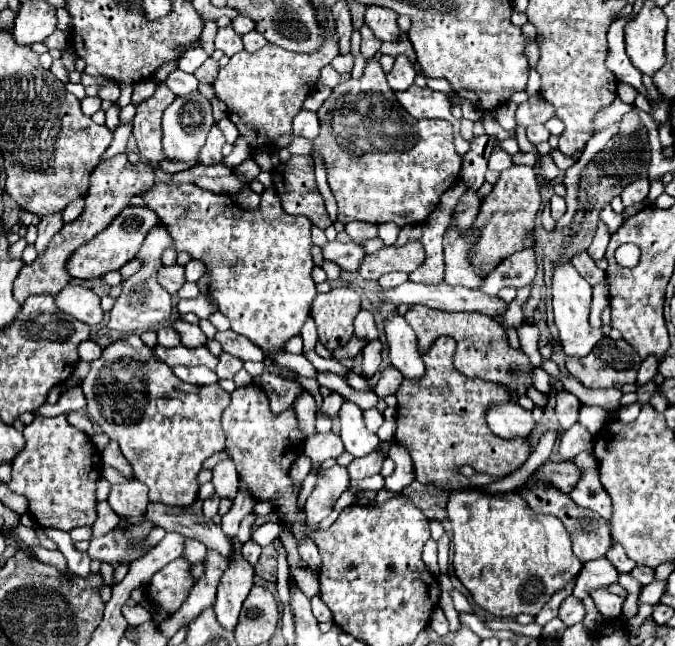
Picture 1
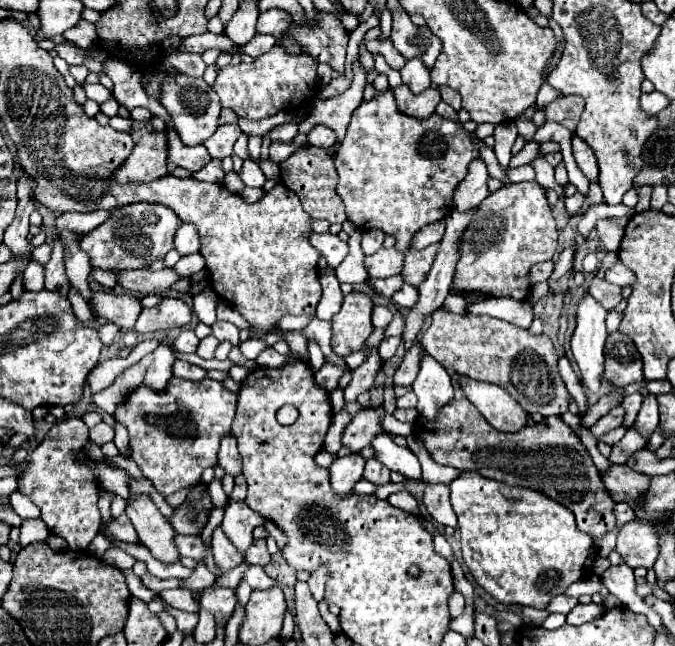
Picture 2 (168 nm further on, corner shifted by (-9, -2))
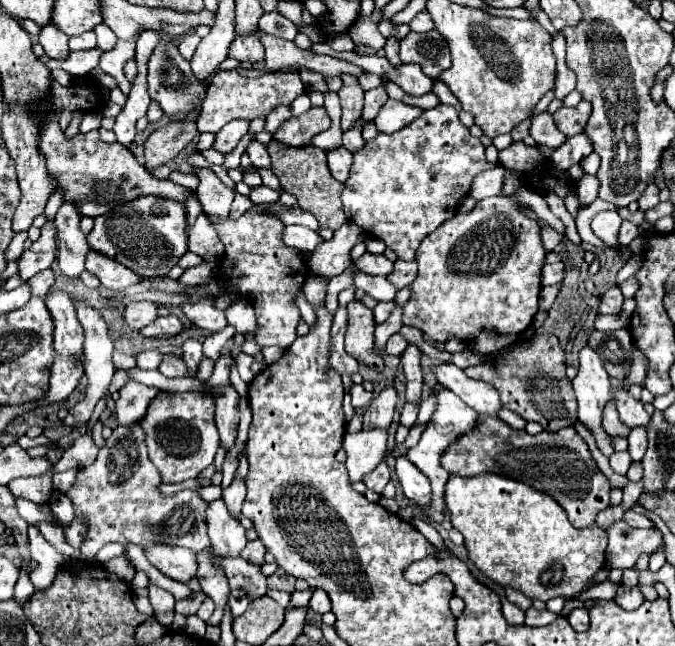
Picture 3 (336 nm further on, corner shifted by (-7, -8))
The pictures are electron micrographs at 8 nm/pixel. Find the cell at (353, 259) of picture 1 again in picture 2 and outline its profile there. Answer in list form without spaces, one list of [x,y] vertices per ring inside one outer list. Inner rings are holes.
[[[326,232],[326,234],[312,234],[310,236],[312,246],[316,246],[320,250],[320,254],[328,260],[330,268],[336,268],[346,256],[348,256],[348,244],[338,240],[338,236]]]

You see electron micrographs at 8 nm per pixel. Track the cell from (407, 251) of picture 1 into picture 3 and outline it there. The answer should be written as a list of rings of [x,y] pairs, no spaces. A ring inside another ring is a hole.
[[[364,252],[358,260],[356,260],[356,266],[362,270],[362,272],[366,272],[366,274],[374,274],[374,276],[388,276],[390,272],[392,272],[392,262],[384,256],[384,254],[380,254],[380,256],[376,256],[376,254],[370,254],[370,252]]]

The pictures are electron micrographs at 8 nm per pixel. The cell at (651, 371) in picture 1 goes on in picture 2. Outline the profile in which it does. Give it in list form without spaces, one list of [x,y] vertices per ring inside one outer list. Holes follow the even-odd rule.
[[[648,394],[648,396],[644,396],[644,404],[642,404],[640,412],[638,412],[638,418],[636,418],[636,424],[634,426],[648,440],[650,434],[654,432],[656,424],[658,424],[658,404],[656,404],[656,396],[654,394]]]

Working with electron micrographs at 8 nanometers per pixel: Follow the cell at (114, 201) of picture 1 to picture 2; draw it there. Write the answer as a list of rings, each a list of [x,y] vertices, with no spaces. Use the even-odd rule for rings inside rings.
[[[146,132],[134,146],[130,158],[126,158],[124,166],[116,170],[114,178],[120,184],[128,182],[154,182],[166,176],[166,134],[162,132]]]

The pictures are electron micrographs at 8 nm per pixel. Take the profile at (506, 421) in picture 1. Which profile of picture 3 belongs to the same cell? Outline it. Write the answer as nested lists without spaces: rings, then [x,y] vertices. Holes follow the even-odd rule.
[[[438,364],[436,368],[432,368],[432,372],[438,384],[452,390],[462,402],[466,402],[478,414],[498,416],[502,404],[500,404],[500,394],[496,392],[494,386],[468,378],[466,372],[454,364]]]

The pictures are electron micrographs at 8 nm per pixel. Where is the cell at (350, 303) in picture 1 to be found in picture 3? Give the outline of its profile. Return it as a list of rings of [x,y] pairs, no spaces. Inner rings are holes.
[[[352,300],[348,304],[348,330],[346,330],[346,352],[358,362],[374,368],[376,372],[384,370],[384,360],[380,350],[374,344],[374,316],[372,310],[362,302]]]

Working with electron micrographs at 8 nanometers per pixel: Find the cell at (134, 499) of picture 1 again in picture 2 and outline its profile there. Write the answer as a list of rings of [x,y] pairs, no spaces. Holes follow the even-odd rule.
[[[138,494],[128,498],[126,514],[134,524],[140,542],[152,552],[154,558],[162,562],[176,562],[178,552],[172,544],[174,530],[158,512],[156,504],[148,494]]]

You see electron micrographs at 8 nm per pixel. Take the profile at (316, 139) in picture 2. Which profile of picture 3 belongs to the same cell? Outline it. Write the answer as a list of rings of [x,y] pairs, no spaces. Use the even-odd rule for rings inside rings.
[[[338,148],[338,150],[332,150],[332,152],[326,152],[326,156],[328,156],[328,166],[330,166],[332,176],[340,182],[348,180],[352,154],[346,148]]]

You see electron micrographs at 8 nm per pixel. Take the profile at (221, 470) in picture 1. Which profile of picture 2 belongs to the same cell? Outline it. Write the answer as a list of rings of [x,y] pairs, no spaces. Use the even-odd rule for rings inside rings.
[[[228,434],[224,440],[222,440],[222,446],[220,446],[220,452],[218,452],[218,466],[230,474],[230,476],[238,476],[242,474],[242,458],[240,458],[240,452],[236,448],[236,440],[232,434]]]

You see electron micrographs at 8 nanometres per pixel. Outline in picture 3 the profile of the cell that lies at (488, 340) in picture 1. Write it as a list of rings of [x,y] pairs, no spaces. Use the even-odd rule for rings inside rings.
[[[538,334],[532,346],[518,346],[518,356],[494,354],[480,366],[464,370],[470,378],[492,384],[500,392],[500,402],[504,408],[520,414],[524,420],[542,424],[548,432],[558,432],[562,428],[574,426],[578,420],[576,396],[572,382],[566,378],[566,356],[560,340],[552,334]]]

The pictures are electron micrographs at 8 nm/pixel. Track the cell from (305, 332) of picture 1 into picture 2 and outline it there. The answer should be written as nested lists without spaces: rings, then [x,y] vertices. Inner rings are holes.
[[[322,270],[320,272],[320,284],[322,284],[322,298],[318,302],[318,308],[316,308],[316,318],[320,320],[330,320],[342,306],[342,292],[340,292],[340,284],[336,280],[336,274],[334,270]]]

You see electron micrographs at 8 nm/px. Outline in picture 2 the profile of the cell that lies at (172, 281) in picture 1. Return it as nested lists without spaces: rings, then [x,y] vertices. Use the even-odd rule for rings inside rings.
[[[164,268],[158,272],[150,270],[126,270],[118,272],[120,286],[130,294],[168,294],[172,286],[180,280],[174,268]]]

